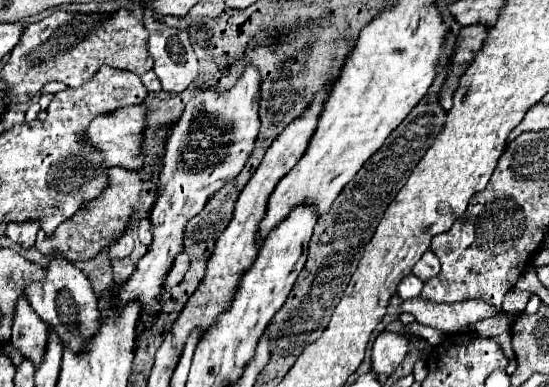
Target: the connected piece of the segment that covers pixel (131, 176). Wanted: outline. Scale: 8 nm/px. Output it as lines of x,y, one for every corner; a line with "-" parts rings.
119,166
109,168
109,180
111,180
109,188
99,198
85,204
85,208
81,208
79,214
73,216
73,220
63,222
55,230
53,236
45,236
45,232
39,230
35,248
41,252
43,258
51,256
51,254
59,254
59,256
67,258
69,262
89,260
89,258
97,256
99,252
107,250
111,244
117,242
117,238
123,236
133,212
137,210
143,182
135,170
127,170
127,168
119,168

